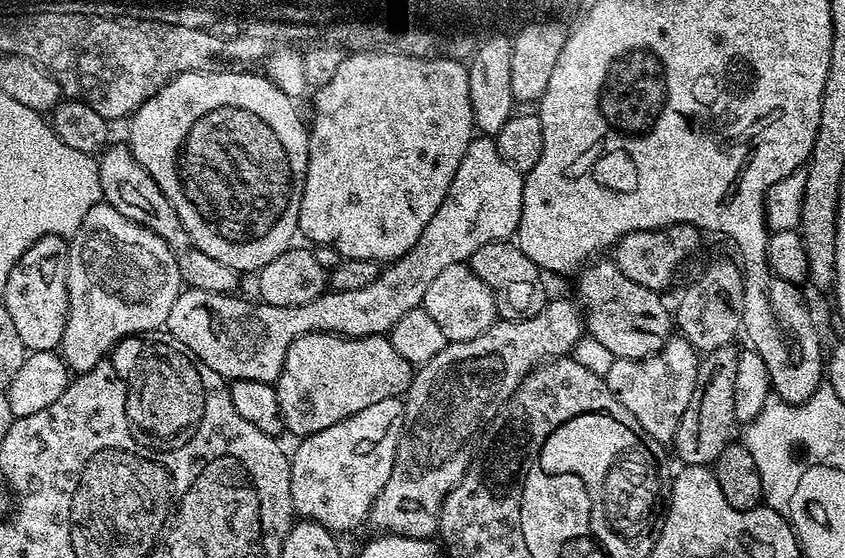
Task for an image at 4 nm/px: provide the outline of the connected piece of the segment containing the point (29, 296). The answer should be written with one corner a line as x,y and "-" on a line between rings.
44,236
18,258
6,278
2,303
10,312
18,338
28,352
56,352
62,342
68,317
68,245
63,236

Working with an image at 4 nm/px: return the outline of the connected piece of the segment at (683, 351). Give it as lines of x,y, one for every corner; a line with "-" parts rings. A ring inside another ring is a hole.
676,334
665,342
662,351
644,360
617,359
606,377
608,388
612,396
642,422
646,434
661,442
672,442
682,418
692,407
700,362
701,357
691,342

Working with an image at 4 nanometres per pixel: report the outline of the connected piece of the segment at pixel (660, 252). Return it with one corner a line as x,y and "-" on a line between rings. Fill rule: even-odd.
668,224
665,228
638,230
626,234
614,245
614,262
630,282
657,290
665,290
680,272
680,267
692,256
692,251
700,244
701,229
692,224

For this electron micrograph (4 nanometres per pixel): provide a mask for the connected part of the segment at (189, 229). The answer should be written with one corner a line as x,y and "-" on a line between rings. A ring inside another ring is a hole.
255,71
247,72
184,72
176,76
173,80
163,84
157,92
149,96
146,103
141,108
132,113
128,124
128,140
126,147
132,151
133,158
158,182
162,194
174,206
182,226
186,226
186,234
214,262
222,262
222,266
230,266
237,274
244,272
259,273
261,268
265,268
278,254
282,254
288,248
293,247
298,236
298,210
302,202
302,190
304,189
304,179
306,178
306,166
308,165
308,133
309,129
300,121
300,112
296,109
297,101
293,97
282,94
278,86
274,86
267,75
255,76

